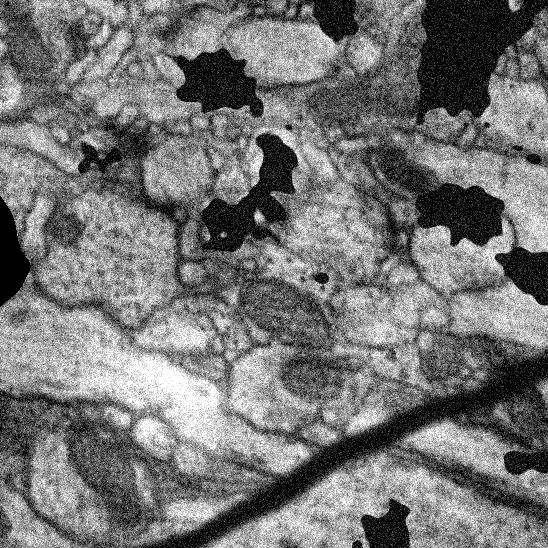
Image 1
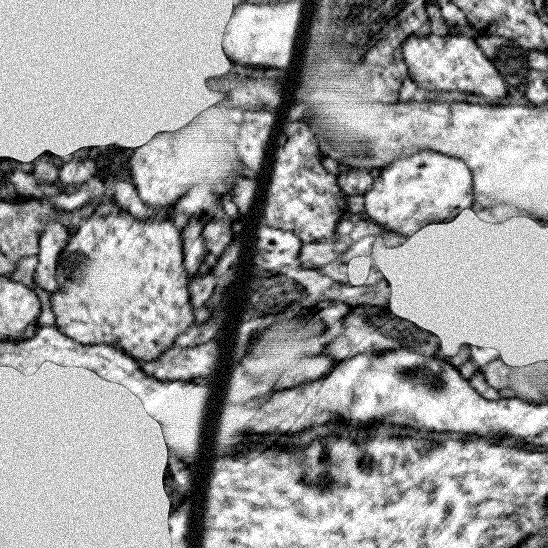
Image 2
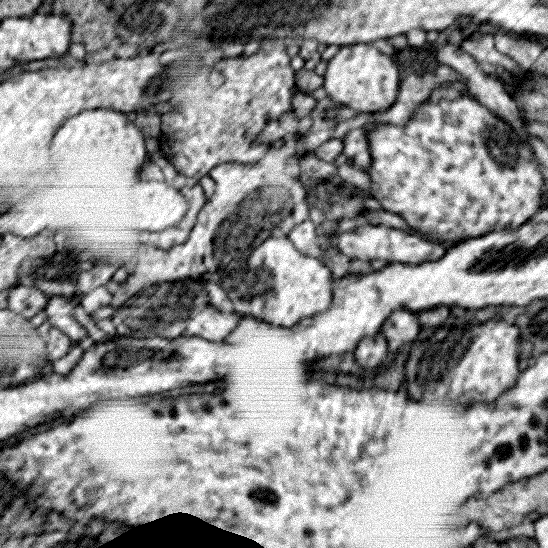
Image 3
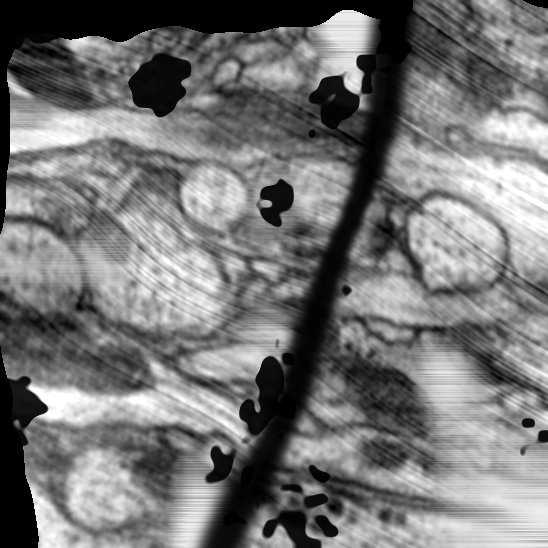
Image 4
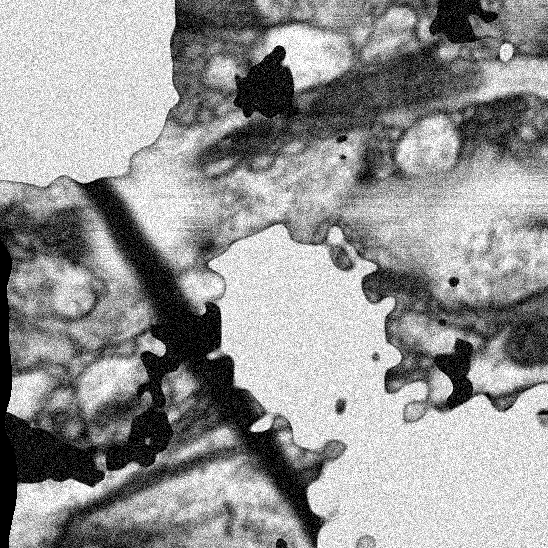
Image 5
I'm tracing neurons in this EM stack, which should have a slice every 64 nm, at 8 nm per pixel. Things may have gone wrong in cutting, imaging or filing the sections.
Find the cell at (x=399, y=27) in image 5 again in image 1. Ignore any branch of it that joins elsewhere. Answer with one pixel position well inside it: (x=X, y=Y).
(x=151, y=2)

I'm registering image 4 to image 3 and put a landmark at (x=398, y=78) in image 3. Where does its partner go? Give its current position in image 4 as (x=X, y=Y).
(x=180, y=200)

